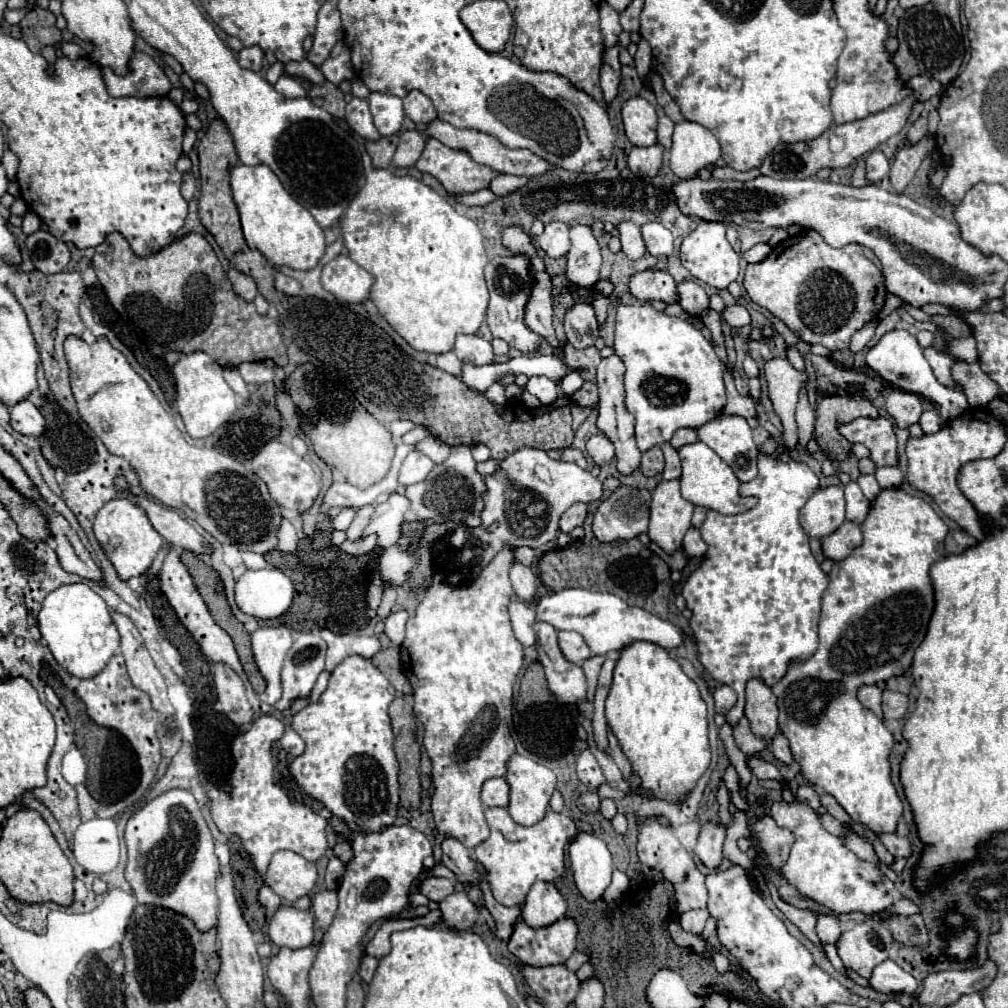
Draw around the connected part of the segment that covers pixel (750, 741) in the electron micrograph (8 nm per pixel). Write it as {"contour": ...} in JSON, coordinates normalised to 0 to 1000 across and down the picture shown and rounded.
{"contour":[[[735,711],[731,721],[727,721],[727,731],[729,731],[729,739],[741,749],[749,749],[749,747],[755,747],[759,741],[761,741],[761,735],[755,733],[755,731],[749,731],[743,723],[743,715],[741,711]]]}

